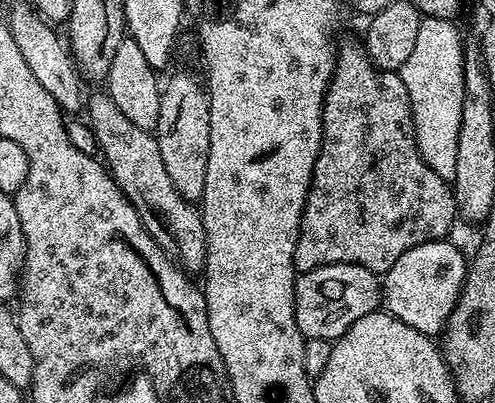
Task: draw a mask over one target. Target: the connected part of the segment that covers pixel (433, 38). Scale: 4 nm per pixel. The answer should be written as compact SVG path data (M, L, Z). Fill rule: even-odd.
M421 17L418 40L399 76L406 84L412 105L416 147L426 164L446 180L454 176L458 161L459 132L462 128L464 100L464 43L455 21Z

